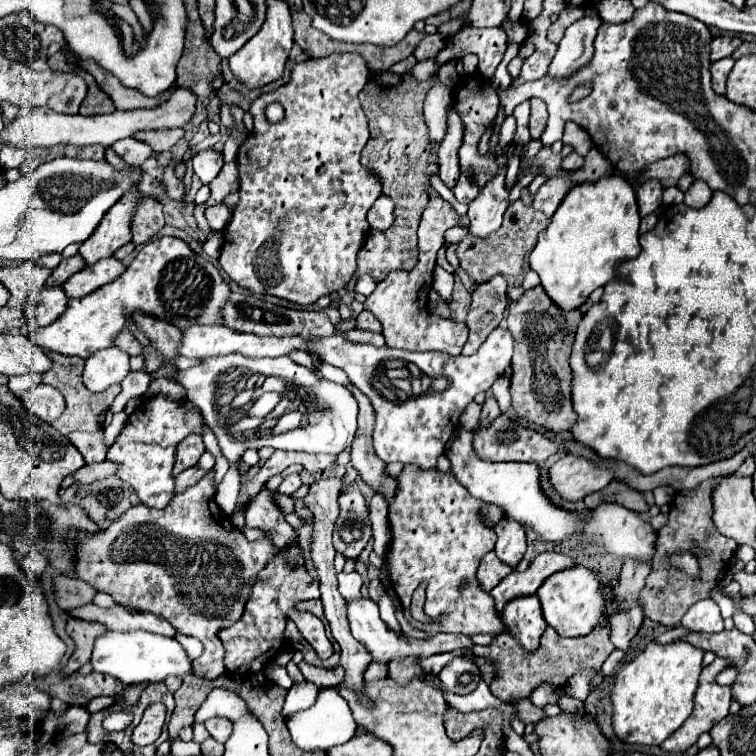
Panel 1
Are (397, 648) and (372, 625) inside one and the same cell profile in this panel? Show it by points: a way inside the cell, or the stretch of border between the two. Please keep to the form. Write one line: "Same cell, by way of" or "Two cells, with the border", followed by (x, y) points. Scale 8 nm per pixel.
Same cell, by way of (383, 636)

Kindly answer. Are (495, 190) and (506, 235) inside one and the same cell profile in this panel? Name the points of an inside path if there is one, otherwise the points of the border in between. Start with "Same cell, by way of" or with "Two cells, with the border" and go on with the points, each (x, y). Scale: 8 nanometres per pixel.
Two cells, with the border (470, 233), (477, 238), (488, 238), (489, 234), (496, 232), (501, 227), (506, 209), (510, 206), (510, 203)

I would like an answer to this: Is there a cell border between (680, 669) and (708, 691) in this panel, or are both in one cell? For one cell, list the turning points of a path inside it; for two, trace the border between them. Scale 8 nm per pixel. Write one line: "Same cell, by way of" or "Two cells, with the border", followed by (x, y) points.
Two cells, with the border (660, 746), (669, 736), (680, 730), (685, 720), (693, 713), (694, 697), (702, 668)

